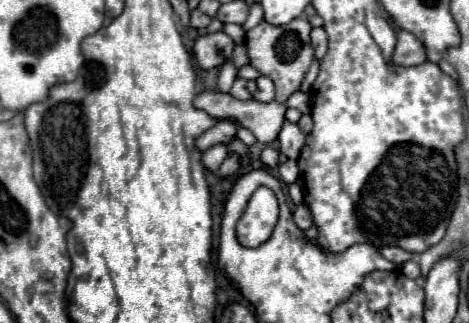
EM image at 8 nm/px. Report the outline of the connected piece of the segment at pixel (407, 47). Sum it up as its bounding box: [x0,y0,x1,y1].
[394,31,426,65]

